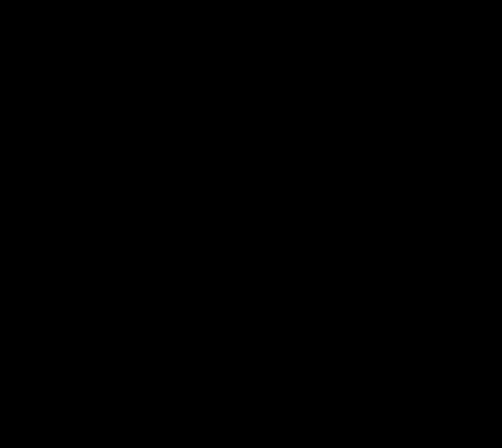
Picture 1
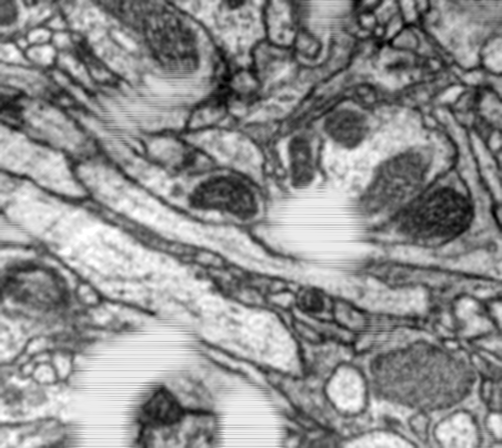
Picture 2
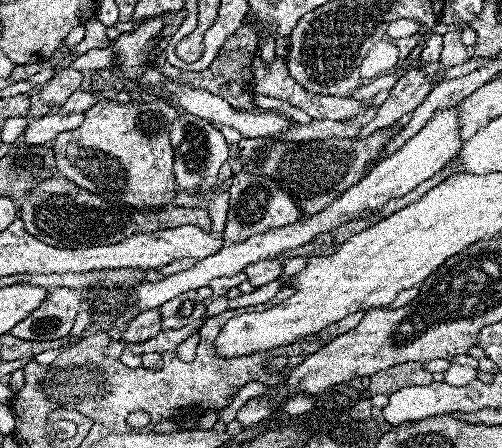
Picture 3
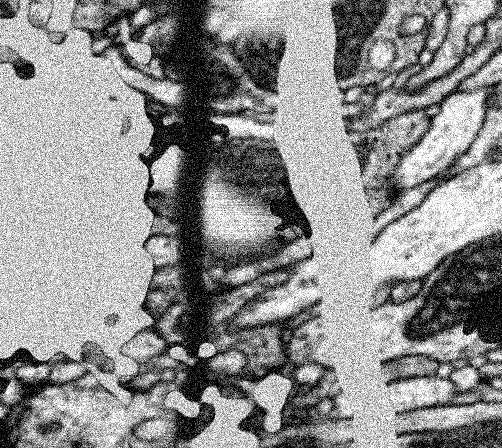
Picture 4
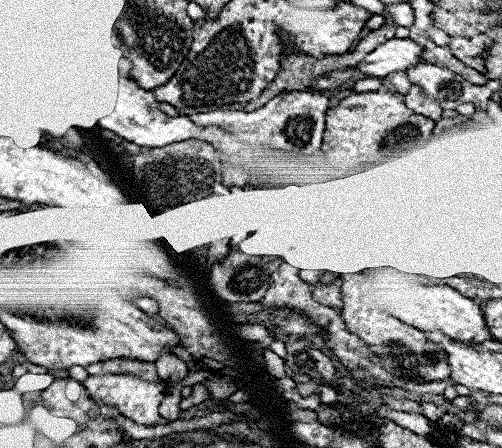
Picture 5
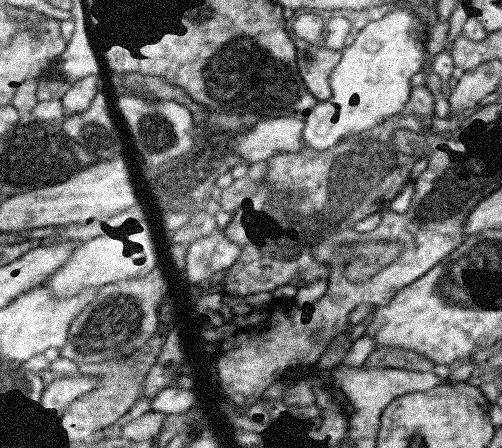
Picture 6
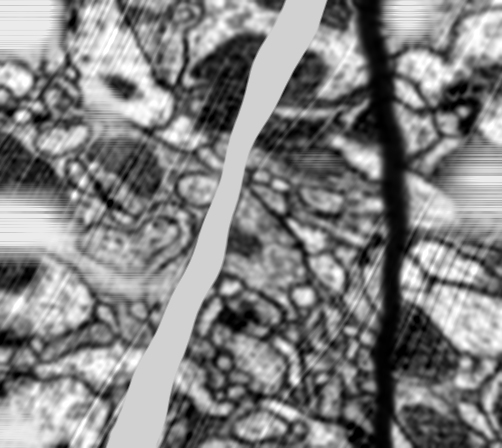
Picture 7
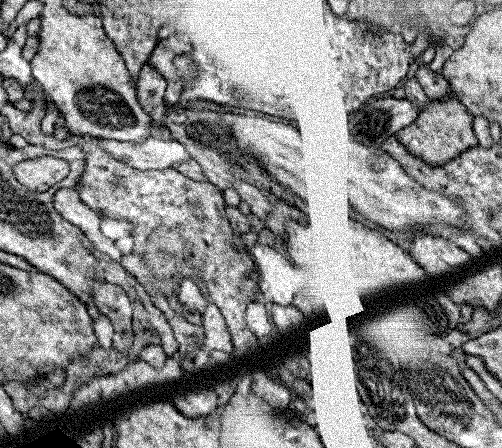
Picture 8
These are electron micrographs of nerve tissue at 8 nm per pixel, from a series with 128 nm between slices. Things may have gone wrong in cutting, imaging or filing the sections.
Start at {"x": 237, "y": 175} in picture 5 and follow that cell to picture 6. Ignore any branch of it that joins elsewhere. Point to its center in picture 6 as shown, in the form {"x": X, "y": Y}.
{"x": 233, "y": 198}

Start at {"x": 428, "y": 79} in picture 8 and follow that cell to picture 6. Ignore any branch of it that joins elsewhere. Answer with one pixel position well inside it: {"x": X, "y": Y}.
{"x": 78, "y": 100}

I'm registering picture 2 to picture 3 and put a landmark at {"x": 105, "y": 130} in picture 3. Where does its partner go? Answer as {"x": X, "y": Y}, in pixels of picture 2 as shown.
{"x": 396, "y": 130}

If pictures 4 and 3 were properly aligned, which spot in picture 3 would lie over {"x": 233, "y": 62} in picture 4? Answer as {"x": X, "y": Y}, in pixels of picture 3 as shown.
{"x": 291, "y": 63}

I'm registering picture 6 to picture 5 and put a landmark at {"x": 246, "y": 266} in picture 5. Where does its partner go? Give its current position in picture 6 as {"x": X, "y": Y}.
{"x": 210, "y": 234}

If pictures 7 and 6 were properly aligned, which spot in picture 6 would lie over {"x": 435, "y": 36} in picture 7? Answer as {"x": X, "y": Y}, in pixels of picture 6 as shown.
{"x": 66, "y": 27}

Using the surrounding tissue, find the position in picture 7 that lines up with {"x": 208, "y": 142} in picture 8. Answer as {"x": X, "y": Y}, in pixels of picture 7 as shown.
{"x": 217, "y": 120}

